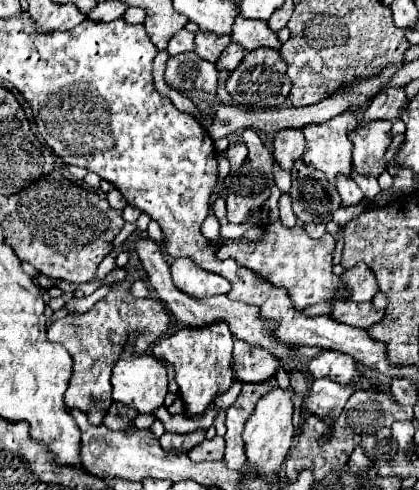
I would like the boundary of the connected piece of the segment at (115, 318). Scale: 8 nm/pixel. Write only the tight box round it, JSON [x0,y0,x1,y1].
[47,282,169,424]

